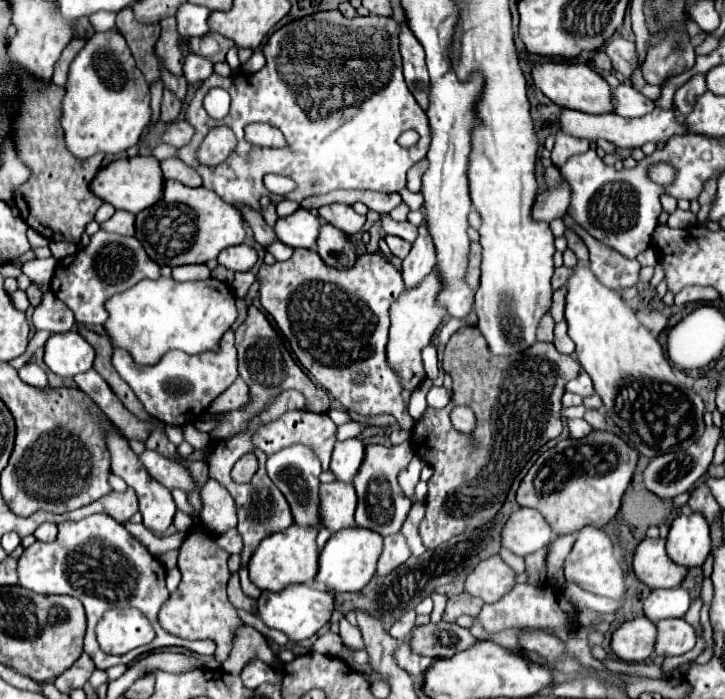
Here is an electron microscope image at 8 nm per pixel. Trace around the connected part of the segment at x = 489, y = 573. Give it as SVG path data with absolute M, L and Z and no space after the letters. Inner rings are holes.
M492 556L482 560L466 578L464 590L484 602L498 602L504 594L514 588L516 572L500 558Z

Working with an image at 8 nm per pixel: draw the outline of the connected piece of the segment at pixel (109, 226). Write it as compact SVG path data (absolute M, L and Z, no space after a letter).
M116 210L116 214L100 224L106 232L116 232L116 234L126 234L132 236L134 234L134 214L126 212L126 210Z

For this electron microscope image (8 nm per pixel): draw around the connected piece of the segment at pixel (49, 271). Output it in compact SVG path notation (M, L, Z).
M50 256L50 258L44 258L44 260L28 260L24 262L22 266L22 272L36 284L50 284L52 280L52 274L54 274L54 266L56 266L56 258Z

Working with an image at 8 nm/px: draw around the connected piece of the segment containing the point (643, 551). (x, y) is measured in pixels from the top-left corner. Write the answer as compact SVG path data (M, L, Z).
M644 538L634 554L636 576L650 588L680 586L688 574L686 566L670 560L664 538Z

